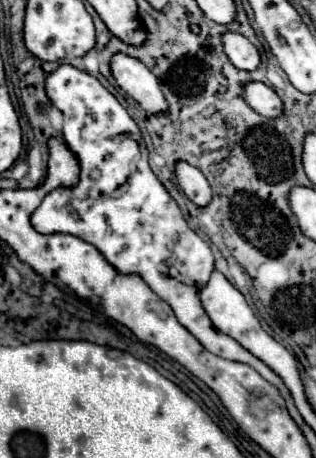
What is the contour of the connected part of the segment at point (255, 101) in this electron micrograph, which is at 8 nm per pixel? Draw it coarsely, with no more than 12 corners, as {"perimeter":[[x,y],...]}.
{"perimeter":[[259,81],[247,83],[247,105],[263,117],[277,117],[283,103]]}

